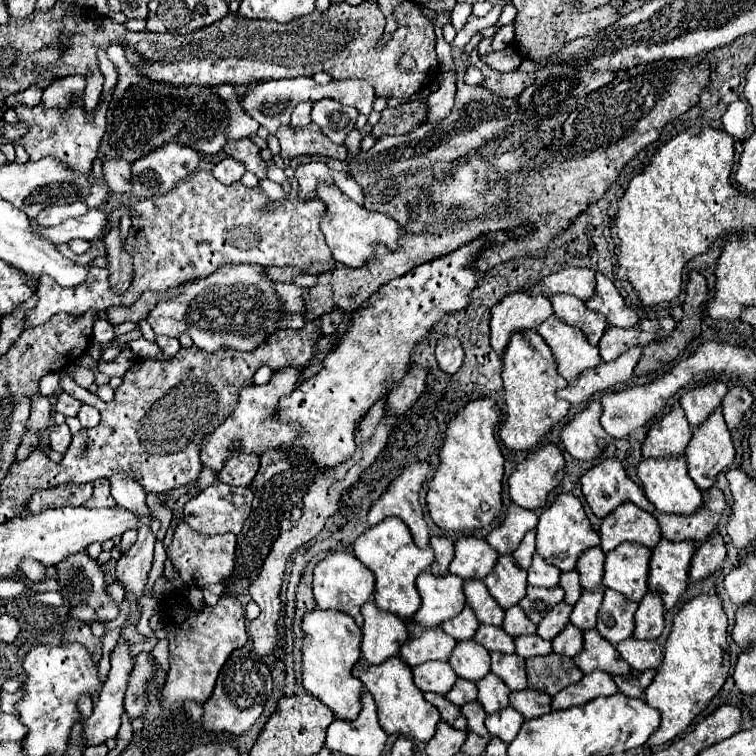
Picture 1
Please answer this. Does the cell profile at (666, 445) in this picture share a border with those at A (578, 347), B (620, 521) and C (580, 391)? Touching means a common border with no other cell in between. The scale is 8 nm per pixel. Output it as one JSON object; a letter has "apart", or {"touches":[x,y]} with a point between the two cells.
{"A":"apart","B":"apart","C":"apart"}

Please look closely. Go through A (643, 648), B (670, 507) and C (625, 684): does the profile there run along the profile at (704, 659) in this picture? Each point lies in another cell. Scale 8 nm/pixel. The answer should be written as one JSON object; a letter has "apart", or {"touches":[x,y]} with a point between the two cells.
{"A":{"touches":[661,660]},"B":"apart","C":{"touches":[650,683]}}

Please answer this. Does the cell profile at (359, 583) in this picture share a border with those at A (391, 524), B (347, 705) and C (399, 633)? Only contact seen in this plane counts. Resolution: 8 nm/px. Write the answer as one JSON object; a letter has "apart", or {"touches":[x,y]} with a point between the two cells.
{"A":{"touches":[368,569]},"B":{"touches":[343,612]},"C":{"touches":[361,613]}}

